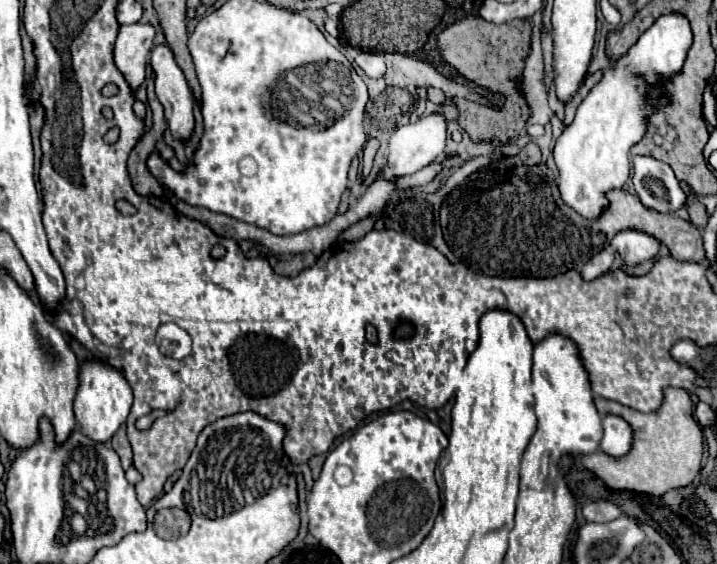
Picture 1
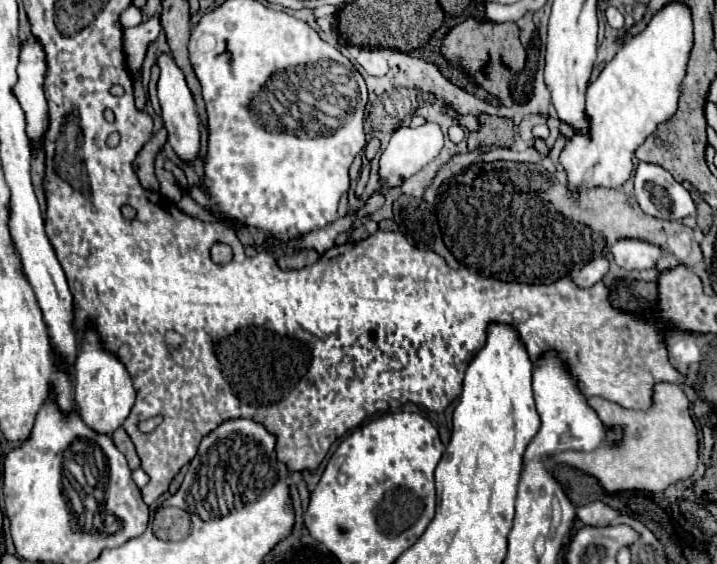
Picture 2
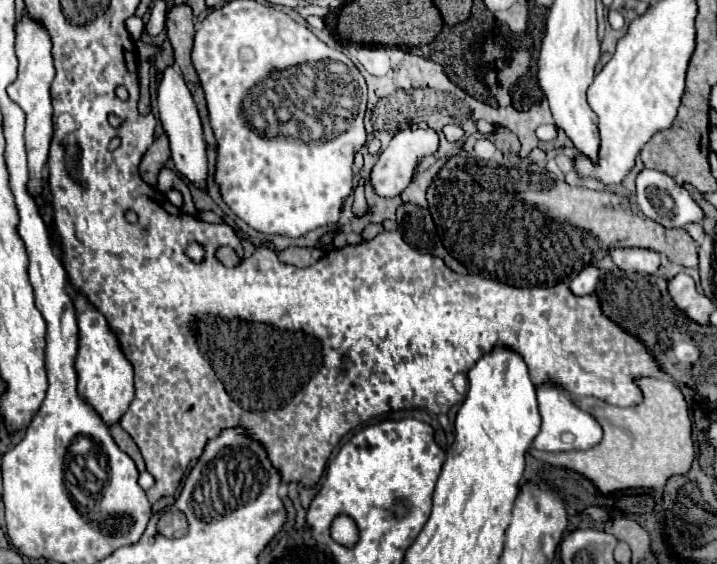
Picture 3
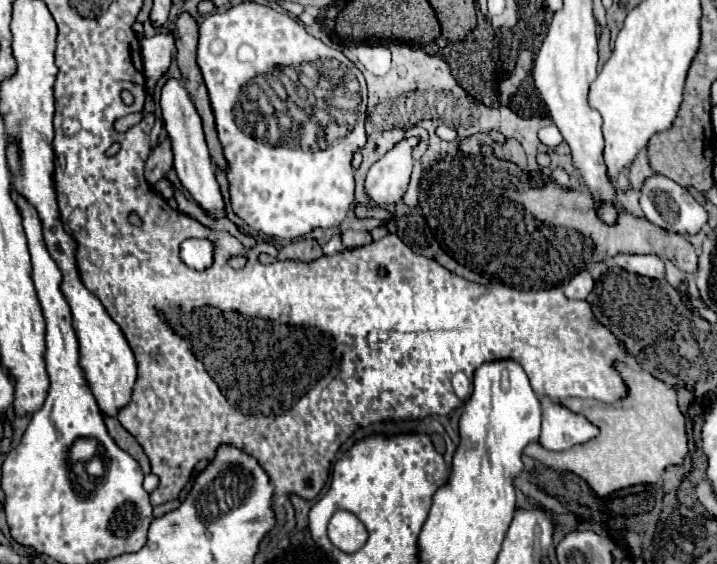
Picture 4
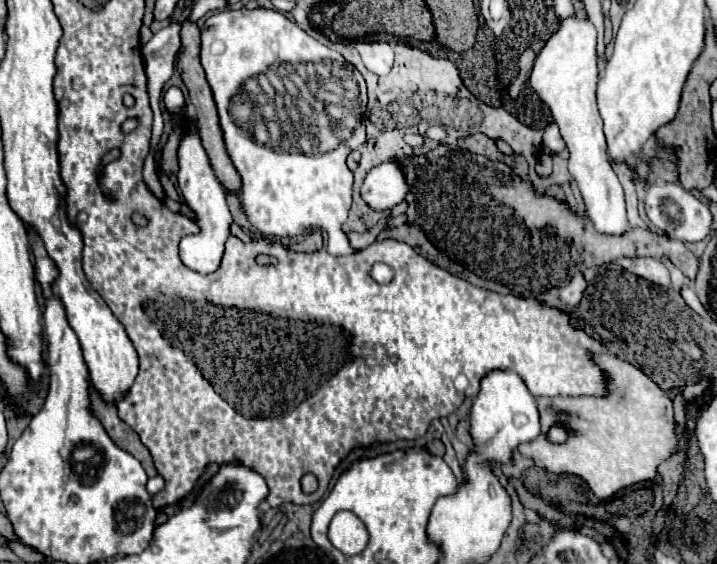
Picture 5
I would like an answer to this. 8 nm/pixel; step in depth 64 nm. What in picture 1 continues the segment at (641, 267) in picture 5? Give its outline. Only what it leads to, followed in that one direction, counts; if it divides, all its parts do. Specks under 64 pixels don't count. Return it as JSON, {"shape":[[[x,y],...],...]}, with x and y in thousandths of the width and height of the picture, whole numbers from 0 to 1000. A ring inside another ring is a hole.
{"shape":[[[884,404],[862,411],[854,422],[851,436],[856,440],[856,447],[868,450],[873,468],[890,468],[904,457],[912,457],[921,443],[921,429],[912,418],[895,408],[884,408]]]}

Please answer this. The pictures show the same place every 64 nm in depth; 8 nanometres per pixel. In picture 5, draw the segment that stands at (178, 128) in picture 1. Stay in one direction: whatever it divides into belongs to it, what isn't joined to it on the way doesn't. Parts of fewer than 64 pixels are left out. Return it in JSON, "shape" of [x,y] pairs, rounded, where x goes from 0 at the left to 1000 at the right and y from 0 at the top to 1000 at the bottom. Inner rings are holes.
{"shape":[[[237,152],[229,163],[229,188],[232,188],[232,195],[240,209],[248,209],[254,220],[259,220],[254,227],[254,245],[251,245],[251,259],[248,259],[248,294],[251,294],[248,298],[248,330],[254,337],[254,348],[257,348],[259,362],[273,379],[273,397],[279,401],[276,415],[254,422],[254,429],[251,429],[251,461],[265,479],[271,479],[276,486],[293,486],[304,475],[310,447],[312,447],[312,429],[321,418],[318,401],[324,394],[324,383],[321,383],[321,372],[318,372],[318,362],[315,362],[315,351],[312,351],[312,330],[307,326],[307,319],[301,316],[301,309],[293,294],[290,273],[287,273],[287,266],[282,259],[282,248],[279,248],[279,238],[276,238],[273,213],[259,202],[259,177],[257,177],[254,160],[245,156],[245,152]]]}

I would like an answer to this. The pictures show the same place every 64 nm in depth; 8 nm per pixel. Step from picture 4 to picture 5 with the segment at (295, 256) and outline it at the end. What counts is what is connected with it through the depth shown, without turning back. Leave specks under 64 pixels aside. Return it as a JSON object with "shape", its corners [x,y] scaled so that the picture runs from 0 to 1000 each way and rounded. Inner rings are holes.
{"shape":[[[444,411],[430,415],[418,433],[410,433],[413,447],[444,447],[449,443],[449,418]]]}

